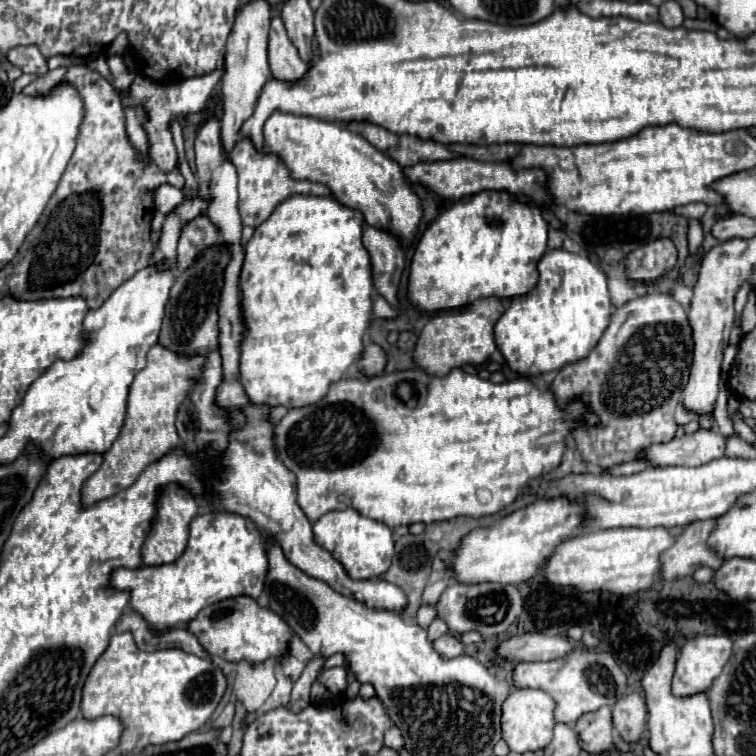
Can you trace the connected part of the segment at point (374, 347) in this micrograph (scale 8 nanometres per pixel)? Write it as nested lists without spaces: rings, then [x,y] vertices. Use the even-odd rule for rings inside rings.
[[[368,344],[368,346],[364,348],[362,360],[358,362],[358,370],[360,370],[364,376],[372,378],[372,376],[382,374],[384,368],[386,368],[386,364],[388,364],[386,352],[384,352],[378,344]]]

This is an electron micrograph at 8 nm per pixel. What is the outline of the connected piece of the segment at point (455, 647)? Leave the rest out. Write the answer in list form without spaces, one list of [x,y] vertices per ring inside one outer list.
[[[444,634],[438,640],[434,640],[434,648],[444,658],[456,658],[456,656],[460,656],[464,652],[462,640],[458,636],[454,636],[454,634]]]

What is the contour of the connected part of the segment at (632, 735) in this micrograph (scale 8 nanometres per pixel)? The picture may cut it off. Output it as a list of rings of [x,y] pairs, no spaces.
[[[626,694],[612,708],[612,718],[618,734],[626,742],[636,742],[642,738],[646,728],[646,702],[640,694]]]

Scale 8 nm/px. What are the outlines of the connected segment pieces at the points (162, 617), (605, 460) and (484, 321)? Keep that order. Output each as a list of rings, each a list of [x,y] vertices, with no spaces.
[[[206,512],[196,516],[190,522],[188,546],[176,562],[162,564],[162,566],[142,566],[136,570],[118,568],[112,572],[110,582],[116,590],[130,590],[132,610],[140,612],[154,630],[162,632],[174,626],[188,624],[190,620],[196,618],[196,614],[202,608],[216,604],[224,598],[232,598],[240,594],[258,598],[262,594],[266,574],[268,574],[268,554],[264,552],[264,536],[256,528],[256,524],[250,518],[230,514],[230,512]]]
[[[660,292],[646,294],[642,298],[630,300],[624,306],[616,308],[616,312],[612,314],[612,322],[602,334],[596,348],[586,358],[564,366],[550,384],[560,404],[566,404],[570,398],[580,396],[602,420],[600,426],[578,428],[572,434],[582,460],[602,468],[612,468],[622,462],[632,462],[642,458],[652,444],[670,442],[678,430],[678,424],[674,420],[674,408],[678,404],[680,390],[688,382],[692,350],[694,344],[692,344],[692,328],[688,324],[688,316],[682,304],[676,302],[670,294],[660,294]]]
[[[496,296],[474,300],[458,310],[442,310],[434,318],[430,318],[420,332],[414,350],[416,364],[434,376],[446,376],[452,368],[458,368],[462,364],[482,364],[496,350],[494,324],[502,316],[502,312],[504,304]]]

